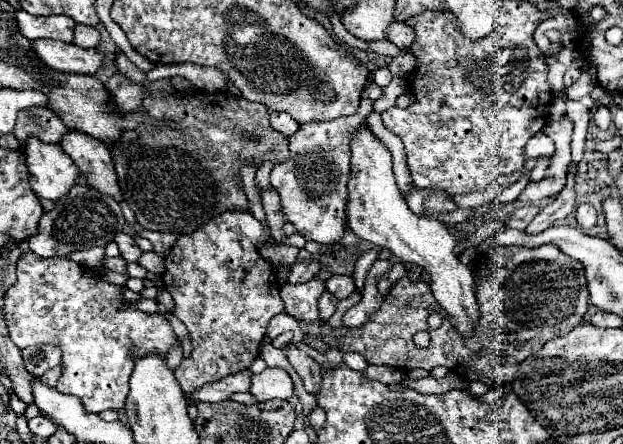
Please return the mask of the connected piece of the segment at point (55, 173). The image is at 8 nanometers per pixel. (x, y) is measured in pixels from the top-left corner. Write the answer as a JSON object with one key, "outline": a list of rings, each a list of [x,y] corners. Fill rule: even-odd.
{"outline":[[[31,136],[25,142],[25,164],[29,170],[29,186],[33,188],[33,192],[41,198],[47,200],[57,200],[61,198],[75,182],[75,178],[79,176],[79,168],[73,164],[73,160],[63,152],[63,148],[59,144],[47,144],[41,142],[39,138]]]}

